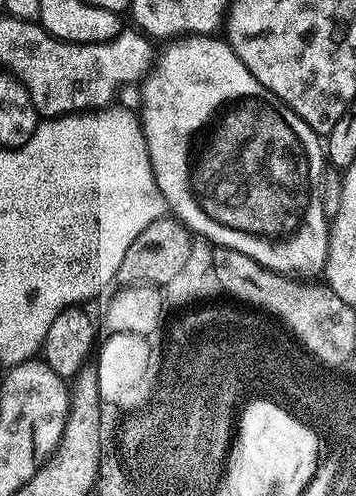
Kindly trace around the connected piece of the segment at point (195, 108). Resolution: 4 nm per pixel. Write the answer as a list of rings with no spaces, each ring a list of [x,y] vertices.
[[[187,35],[178,37],[168,44],[165,52],[160,52],[152,71],[149,72],[140,88],[141,99],[145,102],[145,108],[139,111],[141,126],[145,129],[145,144],[149,150],[149,164],[153,170],[153,180],[157,182],[157,188],[163,193],[170,210],[180,222],[189,229],[194,236],[202,235],[210,239],[210,244],[235,249],[239,253],[247,253],[251,261],[259,261],[272,271],[279,271],[282,275],[297,276],[305,281],[313,281],[325,274],[325,263],[329,259],[329,229],[331,221],[325,215],[323,209],[323,193],[321,184],[327,170],[327,156],[322,140],[300,119],[275,93],[268,91],[239,61],[239,57],[229,48],[224,38],[213,35]]]

